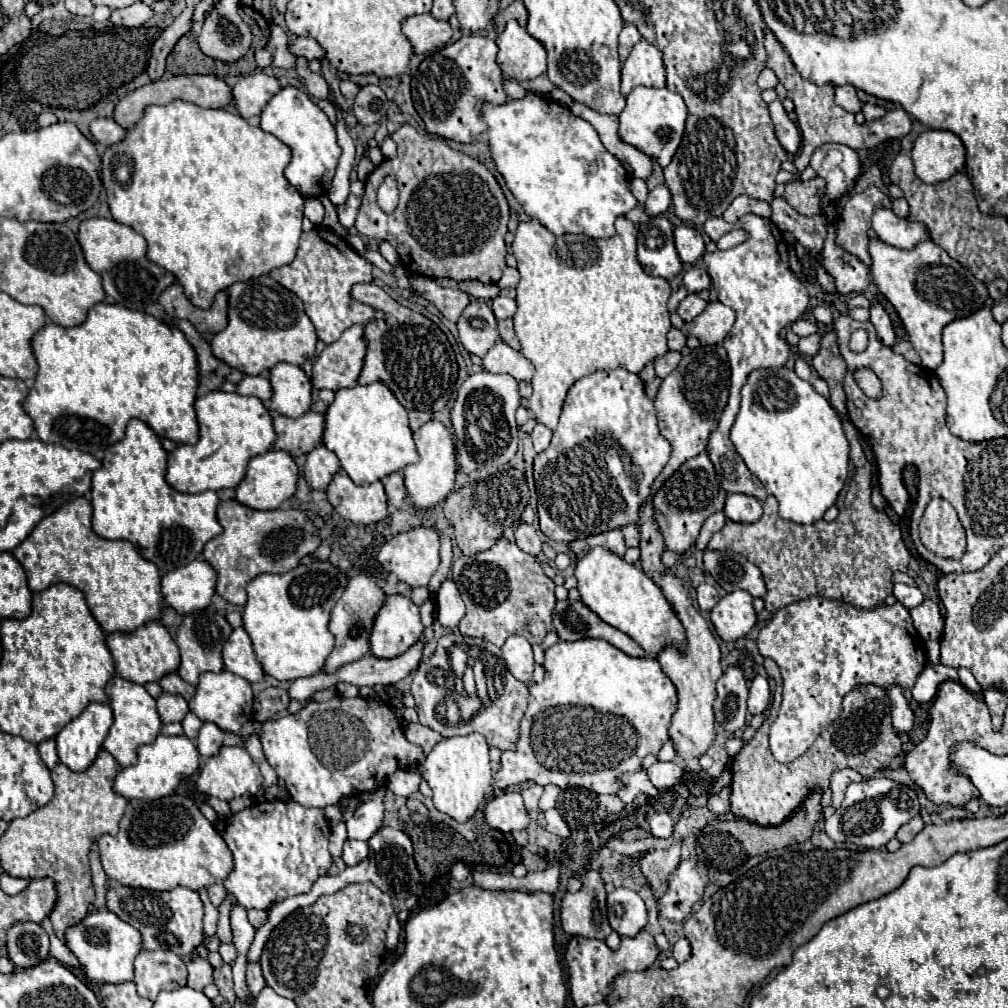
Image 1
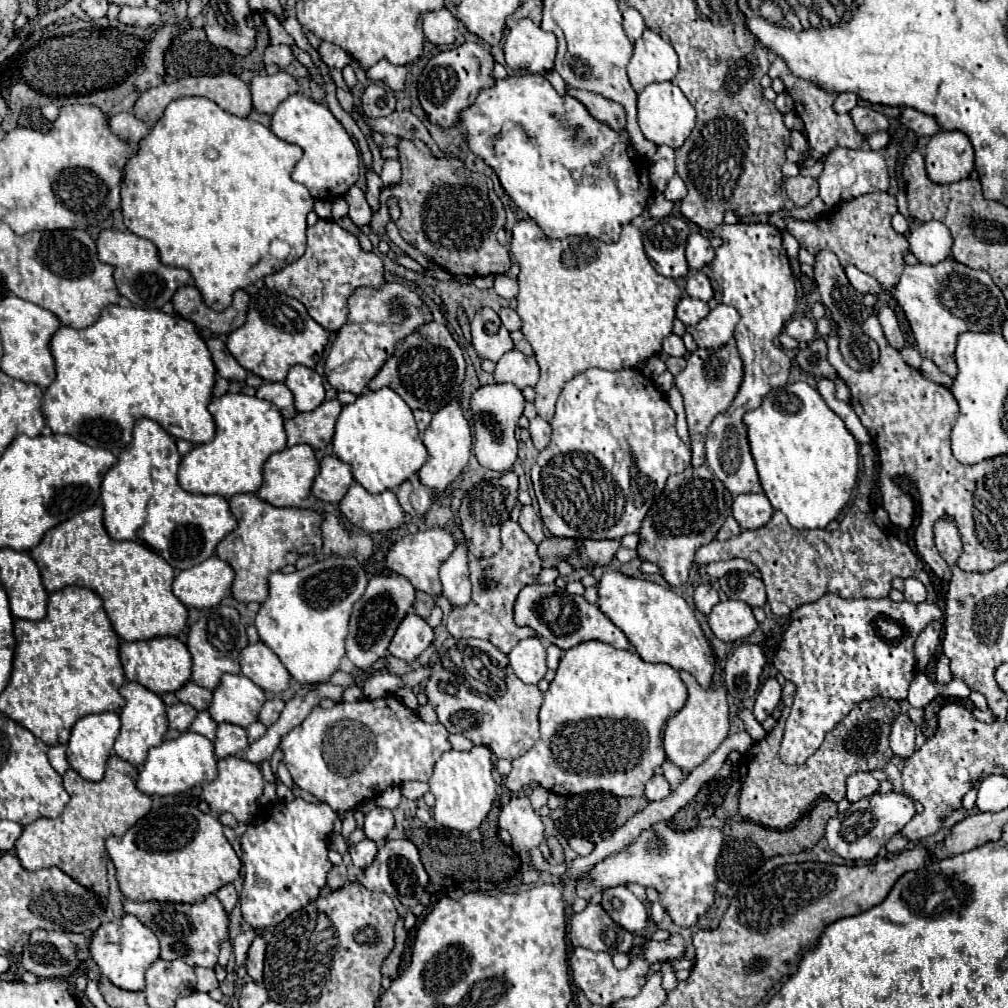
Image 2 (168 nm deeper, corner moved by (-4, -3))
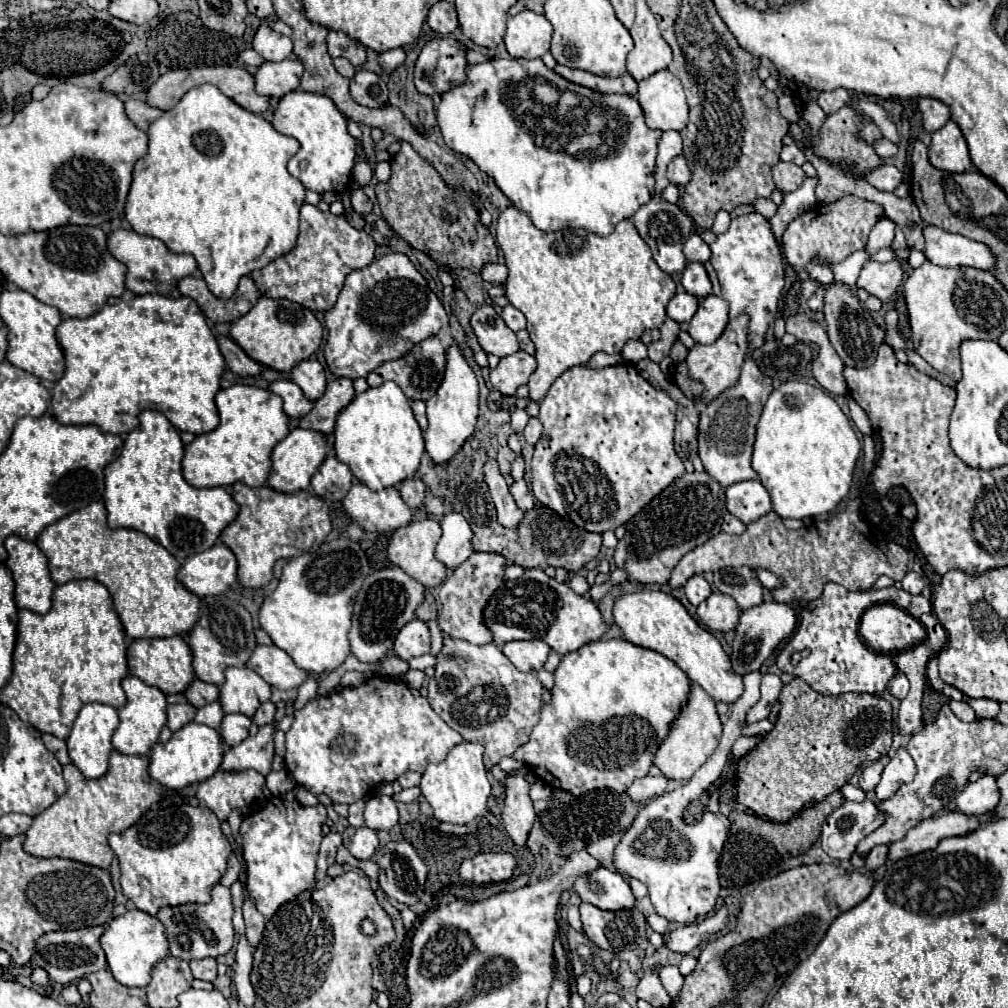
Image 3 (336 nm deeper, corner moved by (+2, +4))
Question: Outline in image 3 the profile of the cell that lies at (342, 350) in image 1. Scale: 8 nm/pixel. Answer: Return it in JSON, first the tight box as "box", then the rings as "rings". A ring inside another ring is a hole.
{"box":[325,253,449,379],"rings":[[[387,253],[345,277],[335,305],[325,311],[325,325],[329,331],[325,359],[331,373],[357,379],[367,377],[385,361],[403,357],[423,339],[435,337],[443,325],[449,325],[449,317],[443,303],[429,289],[427,279],[415,269],[411,259],[405,253]],[[369,323],[373,323],[373,327]],[[345,359],[353,363],[345,365]]]}

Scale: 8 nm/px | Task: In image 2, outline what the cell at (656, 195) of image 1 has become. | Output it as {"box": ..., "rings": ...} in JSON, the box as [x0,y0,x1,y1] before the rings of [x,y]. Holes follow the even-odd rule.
{"box":[663,176,687,202],"rings":[[[673,176],[673,178],[669,180],[669,184],[667,184],[667,188],[665,188],[663,194],[665,194],[667,200],[671,200],[671,202],[679,202],[679,200],[685,198],[685,192],[687,192],[687,188],[685,188],[683,180],[681,180],[679,176]]]}

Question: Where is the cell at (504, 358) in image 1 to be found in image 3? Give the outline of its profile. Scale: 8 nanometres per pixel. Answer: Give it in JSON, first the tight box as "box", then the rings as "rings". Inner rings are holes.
{"box":[491,351,537,395],"rings":[[[517,351],[499,361],[499,365],[491,371],[491,383],[501,395],[515,395],[517,387],[525,385],[529,375],[537,369],[537,361],[533,355],[525,351]]]}

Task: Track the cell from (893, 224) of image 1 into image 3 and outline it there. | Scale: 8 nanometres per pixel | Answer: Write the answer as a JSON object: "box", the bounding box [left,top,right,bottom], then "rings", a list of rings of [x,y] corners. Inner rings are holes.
{"box":[923,225,997,271],"rings":[[[927,225],[923,235],[927,241],[925,255],[935,265],[973,267],[979,271],[995,271],[997,269],[997,257],[985,243],[967,239],[963,235],[947,233],[935,225]]]}

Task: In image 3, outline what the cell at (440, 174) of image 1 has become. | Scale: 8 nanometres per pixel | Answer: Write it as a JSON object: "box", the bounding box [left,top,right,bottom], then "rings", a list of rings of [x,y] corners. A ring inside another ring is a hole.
{"box":[377,141,497,273],"rings":[[[401,141],[401,151],[391,159],[391,179],[377,185],[377,203],[383,219],[413,249],[427,253],[435,263],[451,269],[481,273],[485,263],[497,261],[495,239],[481,225],[477,203],[469,193],[447,189],[439,173],[409,143]]]}

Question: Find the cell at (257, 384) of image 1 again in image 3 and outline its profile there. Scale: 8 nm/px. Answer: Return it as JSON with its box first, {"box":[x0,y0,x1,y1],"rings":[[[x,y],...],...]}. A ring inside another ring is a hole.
{"box":[271,381,313,419],"rings":[[[275,381],[271,383],[271,391],[283,399],[283,409],[289,417],[301,419],[313,409],[313,401],[309,401],[303,395],[301,387],[293,381]]]}

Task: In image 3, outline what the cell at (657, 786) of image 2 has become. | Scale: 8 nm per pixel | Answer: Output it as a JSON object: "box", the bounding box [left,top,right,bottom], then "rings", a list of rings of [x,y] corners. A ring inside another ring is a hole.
{"box":[625,775,667,803],"rings":[[[647,775],[647,777],[635,779],[635,781],[627,787],[625,795],[627,795],[631,801],[635,801],[635,803],[643,803],[645,799],[663,795],[665,789],[667,789],[667,779],[665,779],[663,775],[659,775],[659,777],[649,777],[649,775]]]}

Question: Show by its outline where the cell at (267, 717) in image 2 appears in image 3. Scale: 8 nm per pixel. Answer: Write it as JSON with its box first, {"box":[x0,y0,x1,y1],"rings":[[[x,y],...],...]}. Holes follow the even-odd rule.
{"box":[253,701,275,727],"rings":[[[267,701],[267,703],[263,703],[263,705],[257,709],[257,713],[253,715],[253,721],[255,721],[259,727],[263,727],[263,725],[269,725],[269,723],[273,721],[273,717],[275,717],[275,705],[273,705],[271,701]]]}

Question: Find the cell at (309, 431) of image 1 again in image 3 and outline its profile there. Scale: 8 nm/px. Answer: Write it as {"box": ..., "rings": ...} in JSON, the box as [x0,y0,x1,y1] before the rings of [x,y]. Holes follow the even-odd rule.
{"box":[299,377,353,433],"rings":[[[337,377],[327,385],[325,395],[315,401],[315,409],[307,417],[299,419],[299,427],[315,429],[321,433],[333,433],[337,415],[353,401],[353,397],[353,381],[347,377]]]}

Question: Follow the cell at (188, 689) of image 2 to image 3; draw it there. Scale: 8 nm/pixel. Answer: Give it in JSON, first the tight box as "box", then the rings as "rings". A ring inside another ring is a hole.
{"box":[185,679,219,709],"rings":[[[195,679],[193,685],[185,691],[185,697],[189,699],[191,705],[195,705],[197,709],[207,705],[207,703],[213,703],[219,699],[219,687],[217,685],[209,685],[205,681],[199,681]]]}

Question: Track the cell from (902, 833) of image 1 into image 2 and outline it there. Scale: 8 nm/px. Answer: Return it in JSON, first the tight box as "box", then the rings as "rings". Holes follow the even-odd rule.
{"box":[885,834,909,854],"rings":[[[895,834],[885,848],[887,848],[889,852],[893,852],[893,854],[899,854],[899,852],[903,852],[907,846],[909,846],[909,838],[903,836],[903,834]]]}

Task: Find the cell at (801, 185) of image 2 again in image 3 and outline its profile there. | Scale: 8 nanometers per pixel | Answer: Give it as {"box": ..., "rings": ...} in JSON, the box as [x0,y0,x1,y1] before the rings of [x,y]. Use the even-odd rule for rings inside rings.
{"box":[773,161,805,193],"rings":[[[779,161],[775,167],[773,167],[773,181],[777,185],[777,189],[781,189],[783,193],[789,193],[789,191],[795,191],[803,181],[805,181],[805,173],[799,165],[795,163],[785,163],[785,161]]]}

